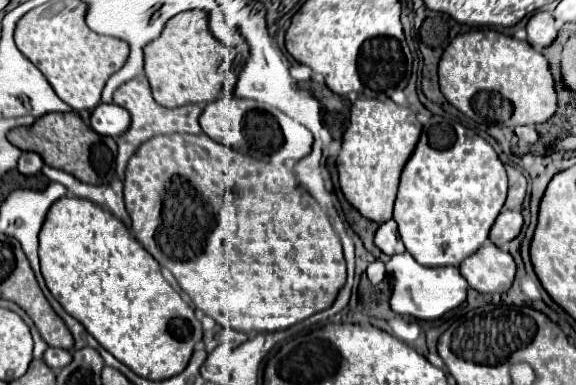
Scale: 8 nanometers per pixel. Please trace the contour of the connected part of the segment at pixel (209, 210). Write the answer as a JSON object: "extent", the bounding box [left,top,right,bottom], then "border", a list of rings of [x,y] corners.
{"extent":[124,133,346,333],"border":[[[172,133],[172,135],[160,135],[152,137],[146,143],[142,143],[136,153],[130,157],[126,173],[124,173],[124,203],[126,211],[132,219],[132,235],[142,243],[144,249],[148,249],[154,259],[160,263],[164,277],[169,277],[169,269],[176,281],[180,283],[182,291],[190,297],[190,301],[204,311],[204,315],[212,317],[216,323],[220,323],[226,329],[252,333],[252,331],[278,331],[288,329],[294,323],[304,321],[306,317],[328,309],[340,287],[346,281],[346,261],[342,255],[342,243],[336,235],[328,215],[320,209],[314,197],[310,197],[298,183],[294,175],[294,166],[298,161],[288,159],[282,155],[282,149],[272,153],[267,161],[260,161],[242,155],[236,149],[212,141],[208,135],[188,135],[188,133]]]}

